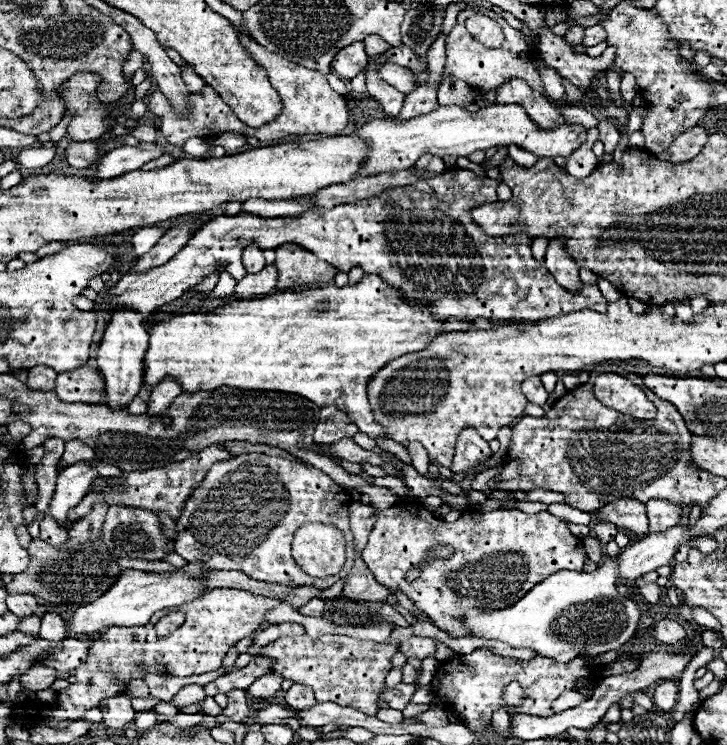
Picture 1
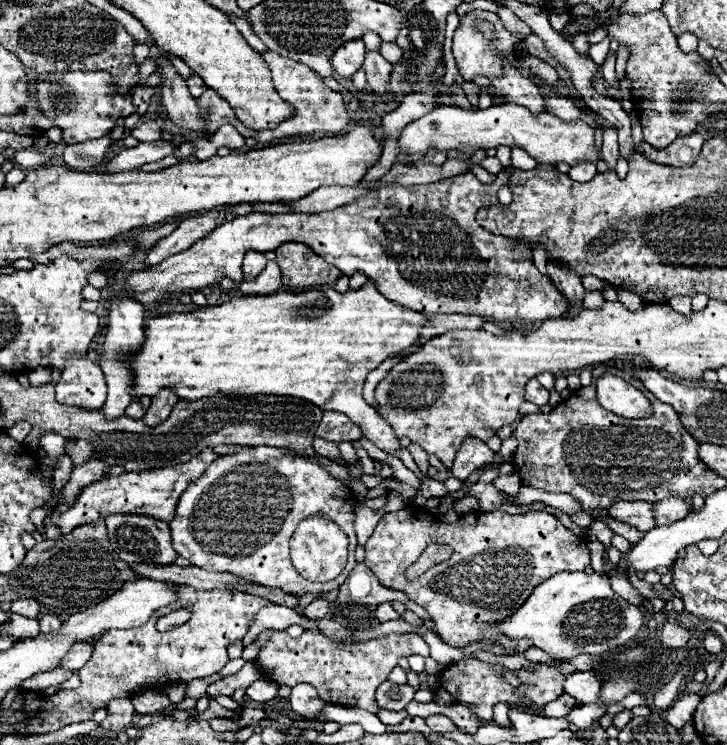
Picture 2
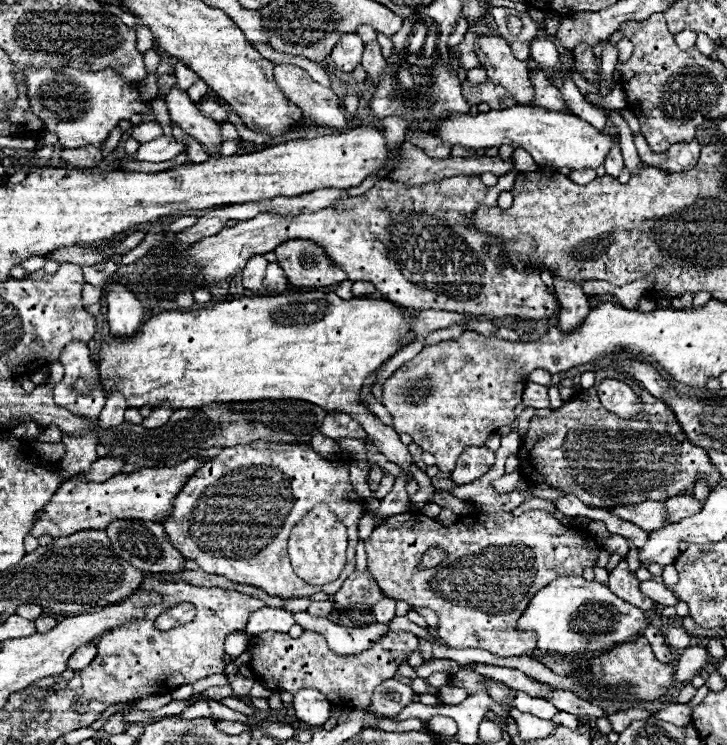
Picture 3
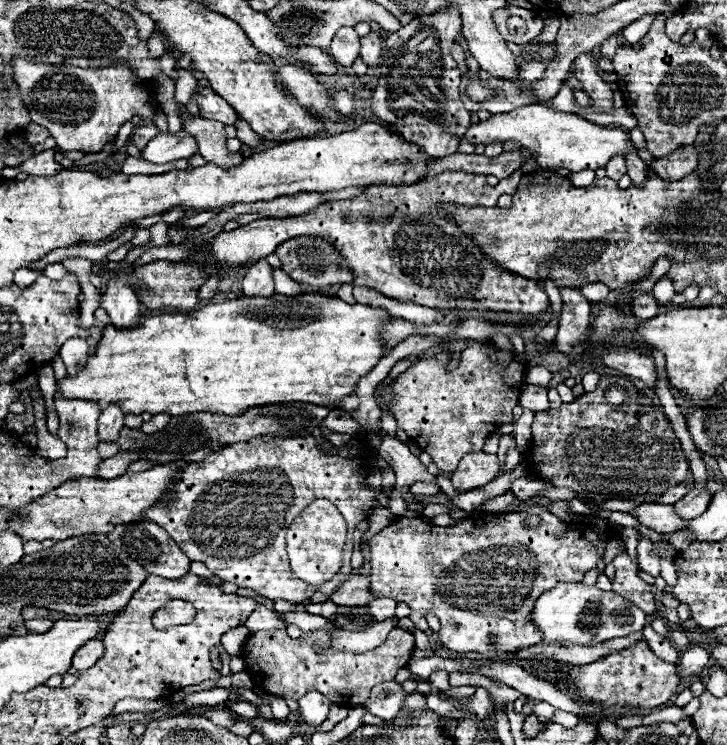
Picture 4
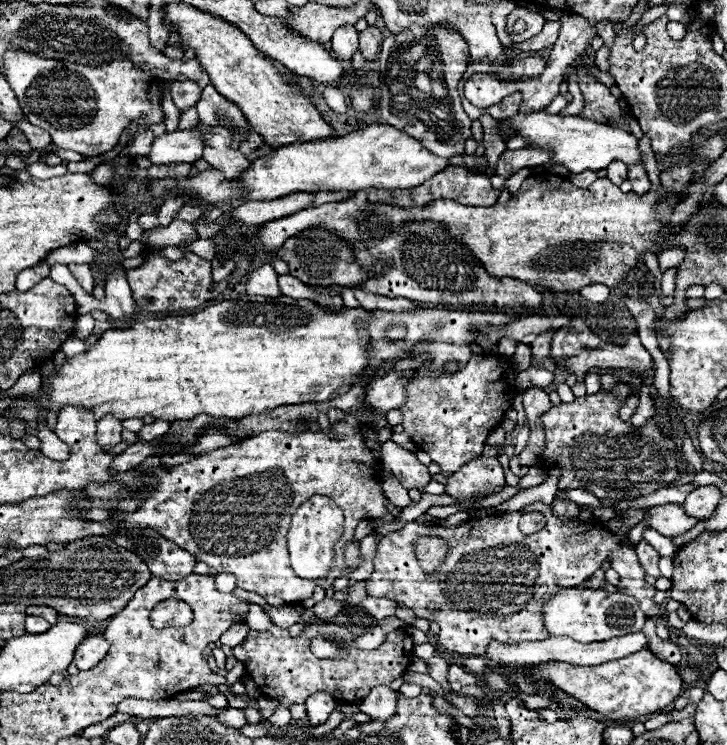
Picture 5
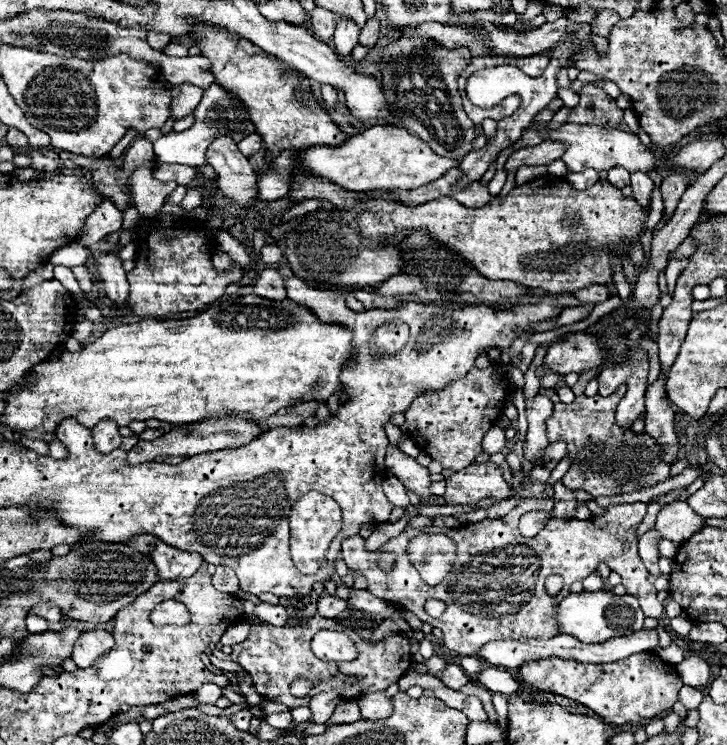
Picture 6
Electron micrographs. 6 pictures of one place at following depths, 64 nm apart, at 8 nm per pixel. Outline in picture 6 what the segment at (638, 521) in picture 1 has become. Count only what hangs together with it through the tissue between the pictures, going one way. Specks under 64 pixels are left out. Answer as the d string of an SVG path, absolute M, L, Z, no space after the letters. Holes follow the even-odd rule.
M672 502L662 506L656 520L656 530L662 538L672 540L676 544L686 542L690 536L698 534L706 524L706 518L696 514L686 502Z

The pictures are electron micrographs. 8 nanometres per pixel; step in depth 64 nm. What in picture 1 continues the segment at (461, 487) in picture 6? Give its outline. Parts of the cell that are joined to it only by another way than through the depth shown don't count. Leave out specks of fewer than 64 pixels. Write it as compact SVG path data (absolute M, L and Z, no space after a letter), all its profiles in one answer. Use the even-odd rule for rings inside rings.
M464 428L462 434L458 436L454 462L450 470L454 474L464 474L476 464L486 462L490 456L492 456L492 450L488 448L488 442L482 440L474 428Z

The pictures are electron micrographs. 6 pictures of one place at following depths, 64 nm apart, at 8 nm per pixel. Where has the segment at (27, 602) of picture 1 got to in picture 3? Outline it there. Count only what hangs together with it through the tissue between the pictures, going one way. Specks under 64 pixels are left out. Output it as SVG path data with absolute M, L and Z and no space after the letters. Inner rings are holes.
M24 604L18 608L18 616L26 618L26 620L36 620L42 616L42 606L38 604Z

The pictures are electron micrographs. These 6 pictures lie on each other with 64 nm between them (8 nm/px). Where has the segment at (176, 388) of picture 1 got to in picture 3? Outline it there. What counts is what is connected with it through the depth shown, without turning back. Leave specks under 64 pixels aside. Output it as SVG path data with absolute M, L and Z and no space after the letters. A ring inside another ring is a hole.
M160 406L160 408L152 410L152 414L142 422L142 426L148 428L148 430L152 430L152 428L160 428L162 424L168 422L170 416L172 416L172 408L168 408L168 406Z

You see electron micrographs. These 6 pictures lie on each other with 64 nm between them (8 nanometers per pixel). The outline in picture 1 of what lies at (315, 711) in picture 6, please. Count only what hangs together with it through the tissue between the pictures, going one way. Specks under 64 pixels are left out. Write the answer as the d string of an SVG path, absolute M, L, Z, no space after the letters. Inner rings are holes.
M292 684L292 688L284 694L284 698L294 710L308 710L308 708L316 706L314 690L304 684Z

